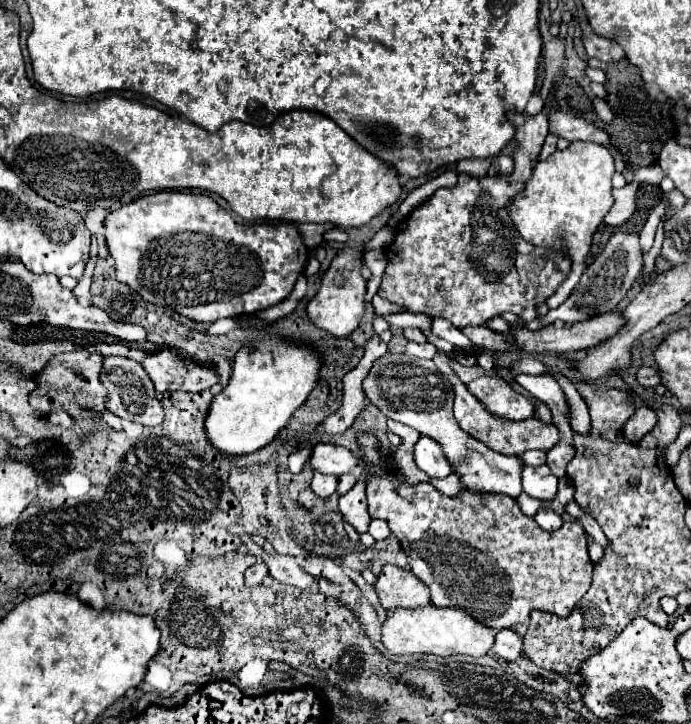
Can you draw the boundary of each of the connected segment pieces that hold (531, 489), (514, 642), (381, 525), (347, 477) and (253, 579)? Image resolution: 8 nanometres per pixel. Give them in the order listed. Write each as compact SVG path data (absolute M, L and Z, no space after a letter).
M528 466L522 472L522 488L526 494L538 500L552 500L556 496L556 476L548 466Z
M500 630L496 634L492 652L504 660L514 660L518 656L522 656L522 638L514 632L514 630Z
M372 520L370 522L370 530L368 530L376 540L386 540L390 534L390 528L384 520Z
M354 470L354 472L348 472L348 474L342 474L340 476L340 482L338 482L338 494L346 494L360 478L360 472Z
M258 560L250 568L246 568L244 582L246 582L246 586L258 586L266 574L268 574L268 566L262 560Z

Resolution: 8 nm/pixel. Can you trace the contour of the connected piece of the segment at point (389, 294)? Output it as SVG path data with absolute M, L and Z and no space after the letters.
M508 112L506 116L516 128L514 142L518 144L518 148L512 154L514 160L512 174L508 176L498 174L484 178L458 174L456 186L438 188L432 198L428 198L412 214L408 214L394 230L396 232L394 240L384 252L388 266L382 276L378 296L382 296L392 304L402 306L406 312L414 312L414 314L420 312L430 318L440 316L450 320L458 330L464 330L466 326L486 326L488 320L492 320L494 316L506 310L522 316L524 320L534 320L538 316L536 306L546 302L544 288L548 288L548 296L550 296L566 280L572 260L564 252L544 250L540 246L532 246L524 242L516 226L512 226L508 212L504 210L504 206L512 200L512 196L516 196L532 176L532 168L548 134L548 120L542 112L536 118L528 118L526 114L516 114L516 112Z

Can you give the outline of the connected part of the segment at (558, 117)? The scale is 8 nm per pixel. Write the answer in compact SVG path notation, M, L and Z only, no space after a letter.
M556 112L552 116L552 126L550 126L560 138L566 138L570 142L574 140L590 140L596 144L608 144L608 136L604 134L604 130L592 126L590 122L576 118L572 114L564 114L564 112Z

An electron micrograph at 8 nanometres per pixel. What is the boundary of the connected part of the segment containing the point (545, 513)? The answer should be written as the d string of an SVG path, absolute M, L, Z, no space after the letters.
M540 510L540 514L536 514L534 520L536 520L536 524L540 528L544 528L548 532L554 532L554 530L558 530L564 524L564 520L560 516L552 514L552 510Z

